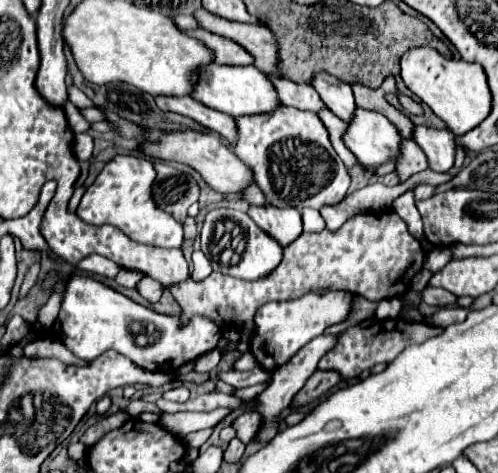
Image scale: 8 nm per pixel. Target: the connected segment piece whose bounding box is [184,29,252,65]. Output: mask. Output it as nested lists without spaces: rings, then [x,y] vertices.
[[[192,29],[184,33],[188,33],[190,37],[198,39],[208,49],[212,49],[214,61],[220,65],[250,65],[252,63],[252,57],[248,57],[248,53],[240,49],[240,45],[236,45],[234,41],[228,41],[226,37],[216,37],[214,33],[208,33],[206,29]]]

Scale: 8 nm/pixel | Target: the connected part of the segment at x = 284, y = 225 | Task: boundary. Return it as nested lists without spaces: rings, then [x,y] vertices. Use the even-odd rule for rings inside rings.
[[[250,205],[248,215],[252,221],[268,233],[280,247],[288,247],[302,233],[302,219],[298,209],[278,209],[278,207],[256,207]]]

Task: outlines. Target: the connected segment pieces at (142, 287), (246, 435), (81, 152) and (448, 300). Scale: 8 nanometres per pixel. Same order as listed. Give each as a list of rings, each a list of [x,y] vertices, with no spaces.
[[[144,277],[140,279],[140,283],[136,285],[138,293],[146,299],[146,301],[158,301],[162,297],[162,285],[158,281],[154,281],[152,277]]]
[[[246,411],[244,415],[240,415],[234,421],[234,429],[238,431],[238,439],[246,445],[256,439],[260,425],[262,425],[262,415],[258,411]]]
[[[80,133],[80,135],[76,135],[74,153],[76,153],[76,157],[78,157],[80,161],[90,159],[90,155],[92,155],[92,147],[94,147],[94,143],[92,143],[92,135],[90,135],[90,133]]]
[[[426,287],[422,291],[422,301],[434,307],[452,307],[456,305],[456,295],[448,293],[446,289],[436,289],[436,287]]]

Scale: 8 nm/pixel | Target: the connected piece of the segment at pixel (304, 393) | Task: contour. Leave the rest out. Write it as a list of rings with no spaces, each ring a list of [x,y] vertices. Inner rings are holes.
[[[316,371],[310,377],[310,381],[304,385],[304,389],[294,397],[292,407],[300,407],[300,405],[306,405],[306,403],[318,399],[320,395],[334,389],[338,385],[338,381],[340,381],[340,375],[336,371]]]

